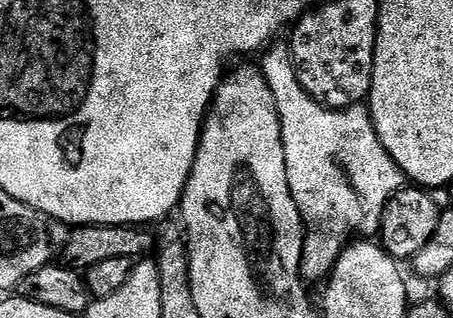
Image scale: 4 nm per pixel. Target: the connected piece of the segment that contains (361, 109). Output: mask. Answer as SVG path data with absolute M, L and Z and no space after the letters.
M272 43L263 50L264 62L258 68L263 73L274 95L274 107L278 111L282 147L286 155L286 179L294 195L294 203L304 220L304 250L300 264L301 277L305 282L325 280L338 263L342 251L353 239L361 235L379 234L382 211L386 203L398 190L405 188L404 172L382 147L378 131L372 122L372 111L367 104L349 105L347 109L330 109L319 105L298 83L296 69L292 66L292 51L287 44Z

